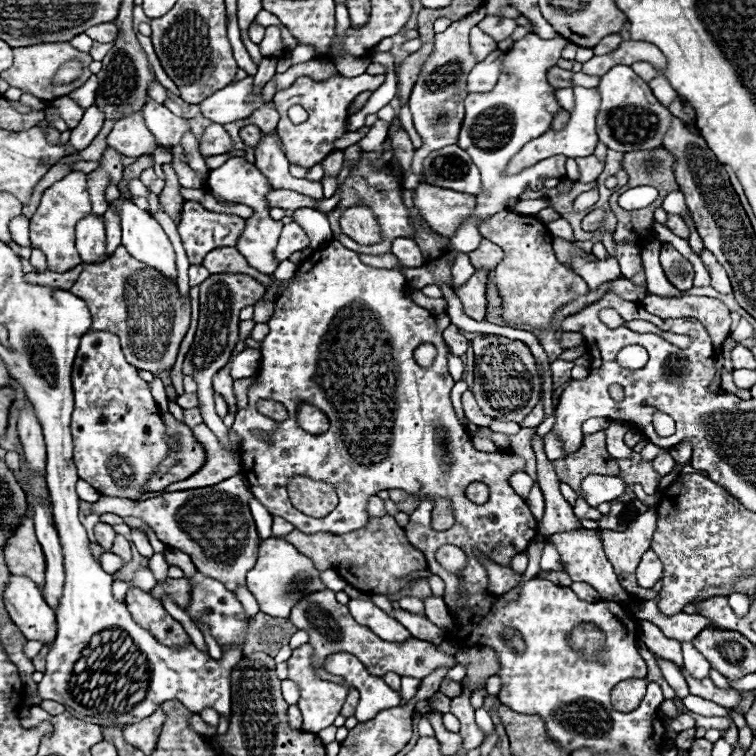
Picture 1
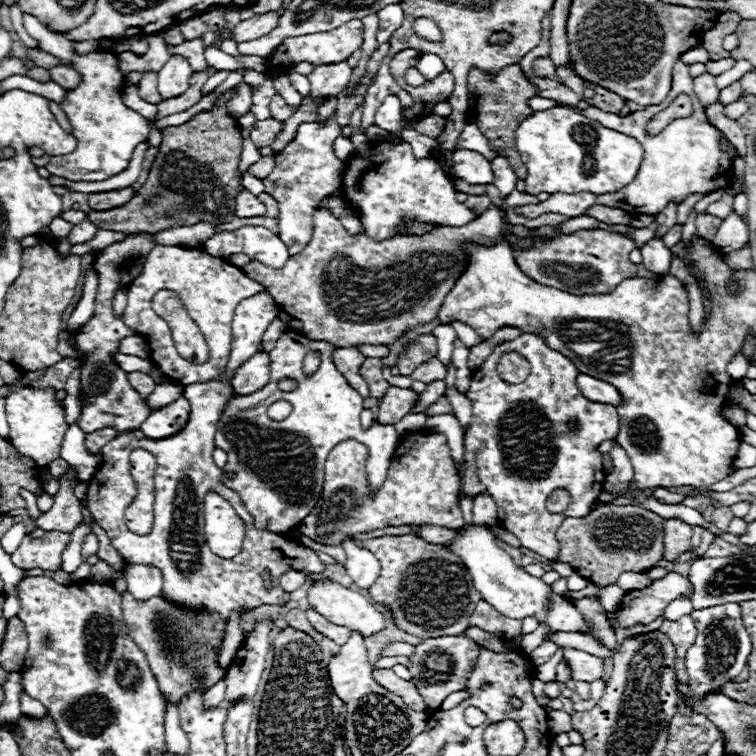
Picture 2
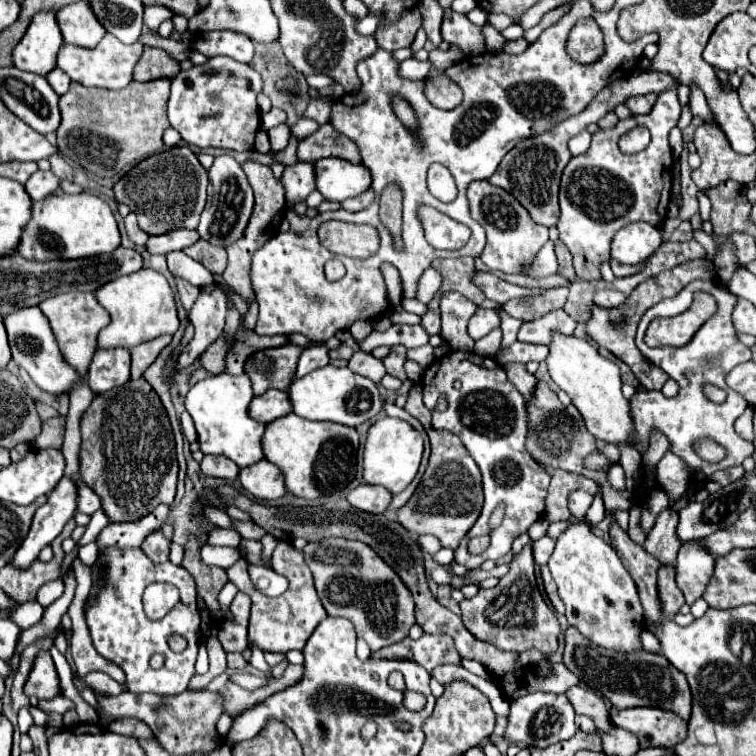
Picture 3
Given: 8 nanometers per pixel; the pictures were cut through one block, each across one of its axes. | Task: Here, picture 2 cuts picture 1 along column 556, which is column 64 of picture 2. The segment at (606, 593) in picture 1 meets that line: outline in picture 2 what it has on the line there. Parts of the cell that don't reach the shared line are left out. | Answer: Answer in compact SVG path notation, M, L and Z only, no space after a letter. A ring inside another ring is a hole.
M37 528L32 534L24 536L16 552L10 554L14 566L22 570L42 568L42 570L60 570L62 552L70 544L70 534L50 532Z

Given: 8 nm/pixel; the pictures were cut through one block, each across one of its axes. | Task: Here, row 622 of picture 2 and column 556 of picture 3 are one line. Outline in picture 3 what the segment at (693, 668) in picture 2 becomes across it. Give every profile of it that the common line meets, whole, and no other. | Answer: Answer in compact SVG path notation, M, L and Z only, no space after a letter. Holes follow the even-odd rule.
M534 692L534 694L526 694L510 704L506 738L512 742L522 742L526 746L536 746L536 748L548 748L556 742L572 738L574 734L576 734L574 708L564 694Z

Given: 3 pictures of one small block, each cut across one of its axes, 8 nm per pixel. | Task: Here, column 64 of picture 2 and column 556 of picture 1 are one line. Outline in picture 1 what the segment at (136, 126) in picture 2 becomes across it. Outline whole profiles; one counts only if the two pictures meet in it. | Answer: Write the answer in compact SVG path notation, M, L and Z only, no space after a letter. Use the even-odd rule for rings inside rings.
M526 34L524 38L516 40L514 46L506 52L506 58L502 62L504 72L500 74L494 90L488 94L482 94L482 96L468 96L464 100L466 118L464 118L464 124L460 130L458 146L462 150L466 150L472 158L472 162L480 168L482 192L476 196L476 208L472 210L468 220L464 220L458 226L458 230L454 232L454 236L450 238L454 250L444 256L444 260L448 260L450 264L456 260L456 254L470 254L472 250L478 248L478 244L482 242L482 236L478 230L480 222L484 222L490 216L494 216L496 212L504 210L510 200L520 198L520 194L524 194L526 190L542 190L544 180L566 176L566 168L564 168L566 156L562 156L562 154L540 160L538 164L534 164L528 170L522 170L516 176L508 176L508 178L502 176L508 160L516 152L520 152L520 148L528 140L542 136L550 128L554 116L560 110L560 104L554 96L554 88L546 80L546 72L552 66L556 66L560 52L566 44L568 44L568 40L562 36L552 38L552 40L542 40L536 34Z

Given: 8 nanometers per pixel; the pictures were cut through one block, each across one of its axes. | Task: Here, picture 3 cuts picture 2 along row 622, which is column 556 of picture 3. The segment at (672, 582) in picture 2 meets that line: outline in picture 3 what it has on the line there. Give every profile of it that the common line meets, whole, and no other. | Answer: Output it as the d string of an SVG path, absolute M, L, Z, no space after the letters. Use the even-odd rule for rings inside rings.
M528 544L520 554L510 562L510 572L500 578L494 588L480 588L476 598L462 600L462 622L478 638L490 644L496 644L502 650L524 652L528 648L540 648L544 654L558 648L560 624L556 612L544 602L538 592L534 576L534 556L532 544Z

